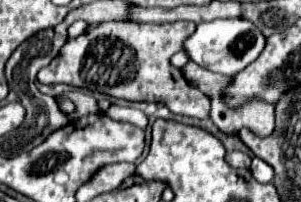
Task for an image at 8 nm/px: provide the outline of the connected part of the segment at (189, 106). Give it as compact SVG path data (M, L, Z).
M174 22L162 26L138 24L138 32L128 32L126 44L110 44L102 38L102 32L96 32L96 26L90 26L82 36L68 40L58 60L42 68L37 74L40 84L68 84L76 88L88 88L90 92L108 94L112 98L122 98L130 102L162 102L172 114L190 116L190 118L210 118L210 98L196 90L178 68L170 64L170 56L184 48L188 36L180 32L192 32L194 24Z

